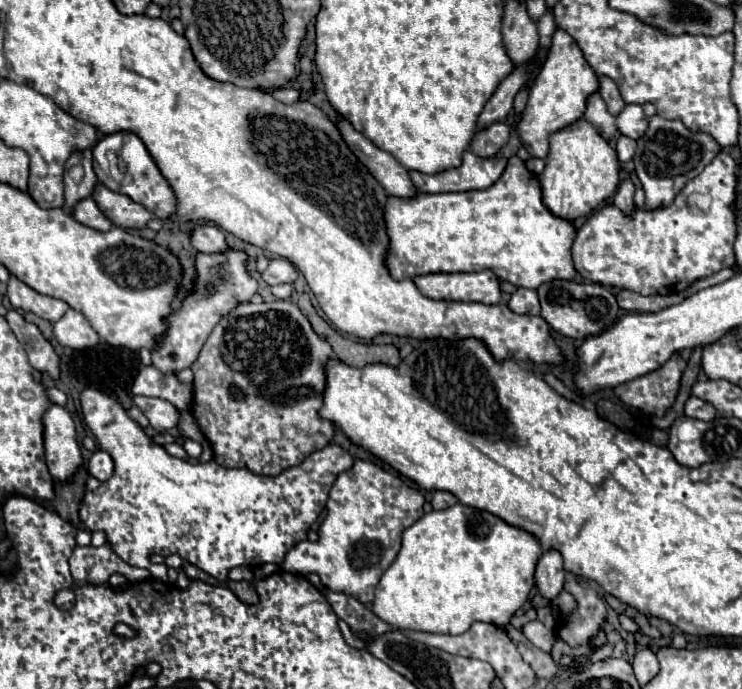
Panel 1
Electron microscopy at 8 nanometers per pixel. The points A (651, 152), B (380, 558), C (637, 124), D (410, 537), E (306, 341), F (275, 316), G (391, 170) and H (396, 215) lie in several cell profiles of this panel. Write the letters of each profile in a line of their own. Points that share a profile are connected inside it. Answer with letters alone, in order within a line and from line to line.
A
B
C
D
E F
G
H

